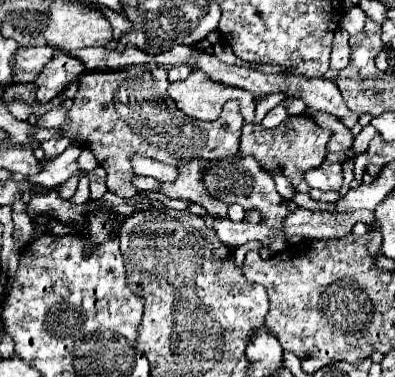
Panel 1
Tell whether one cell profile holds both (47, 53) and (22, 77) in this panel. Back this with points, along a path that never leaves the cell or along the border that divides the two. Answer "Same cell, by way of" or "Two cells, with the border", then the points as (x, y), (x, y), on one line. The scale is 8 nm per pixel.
Same cell, by way of (29, 76)

